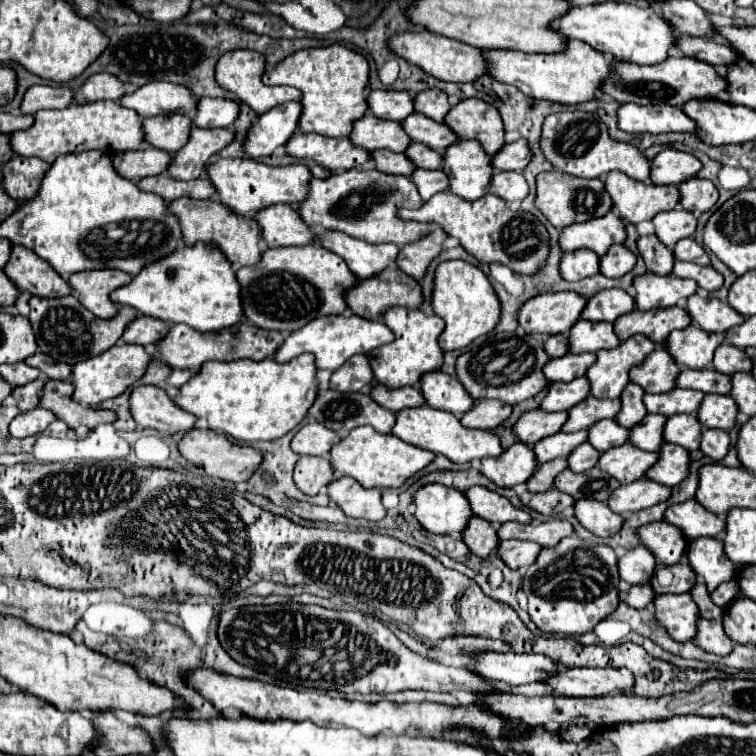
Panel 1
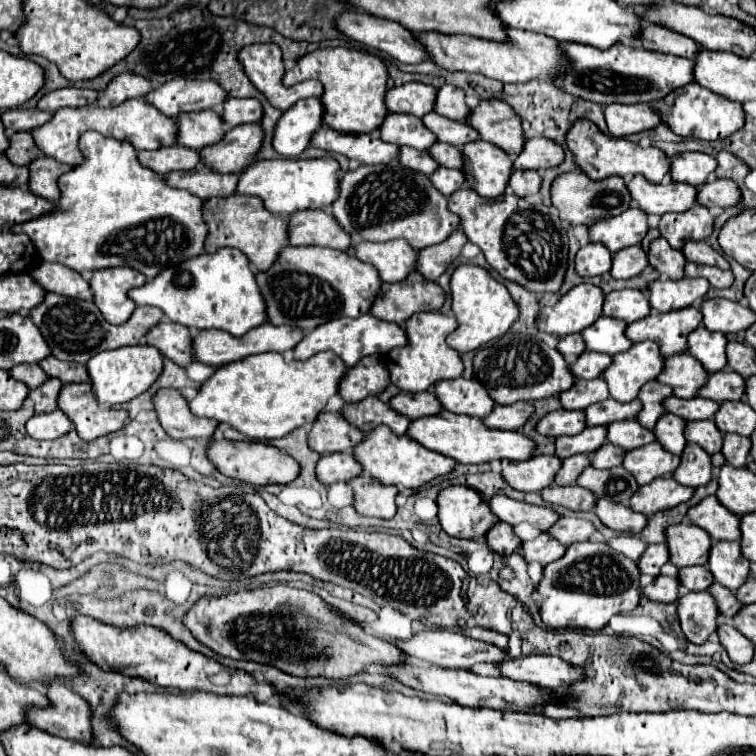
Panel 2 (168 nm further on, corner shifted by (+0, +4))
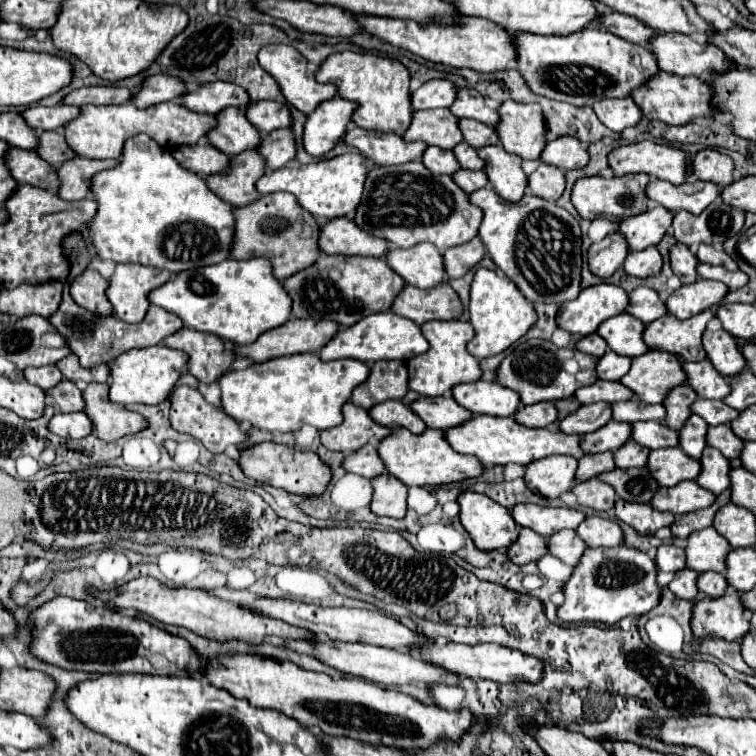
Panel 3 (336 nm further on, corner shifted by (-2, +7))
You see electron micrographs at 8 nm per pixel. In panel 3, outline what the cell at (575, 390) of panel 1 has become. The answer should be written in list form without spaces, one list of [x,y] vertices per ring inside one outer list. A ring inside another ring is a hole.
[[[597,380],[595,384],[587,388],[575,390],[575,398],[581,404],[593,404],[593,402],[619,402],[619,400],[629,400],[633,398],[633,392],[623,386],[621,382],[607,382],[607,380]]]

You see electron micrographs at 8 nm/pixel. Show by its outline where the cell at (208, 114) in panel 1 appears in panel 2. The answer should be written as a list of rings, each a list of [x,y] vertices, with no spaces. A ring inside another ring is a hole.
[[[229,97],[223,103],[223,119],[225,119],[227,127],[247,125],[247,123],[261,123],[263,105],[257,99],[235,99],[235,97]]]

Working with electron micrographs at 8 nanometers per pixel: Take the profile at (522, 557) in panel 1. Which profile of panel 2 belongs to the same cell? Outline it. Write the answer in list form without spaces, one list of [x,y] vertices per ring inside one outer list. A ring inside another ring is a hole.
[[[541,533],[537,539],[525,541],[521,545],[521,549],[523,549],[523,557],[529,563],[539,561],[543,565],[549,565],[549,563],[553,563],[565,555],[567,545],[561,545],[555,537],[549,537],[549,533]]]

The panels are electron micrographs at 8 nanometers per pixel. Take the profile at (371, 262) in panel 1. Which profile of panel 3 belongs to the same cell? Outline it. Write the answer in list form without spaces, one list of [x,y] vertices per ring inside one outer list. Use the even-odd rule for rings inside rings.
[[[427,242],[415,244],[411,248],[389,248],[383,260],[407,284],[417,288],[433,288],[447,280],[441,252]]]

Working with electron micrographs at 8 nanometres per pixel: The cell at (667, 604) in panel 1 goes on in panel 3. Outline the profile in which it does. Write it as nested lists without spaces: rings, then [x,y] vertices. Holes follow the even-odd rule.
[[[731,586],[719,598],[699,596],[693,604],[691,630],[697,640],[723,638],[739,640],[749,630],[749,618],[739,604],[739,594]]]

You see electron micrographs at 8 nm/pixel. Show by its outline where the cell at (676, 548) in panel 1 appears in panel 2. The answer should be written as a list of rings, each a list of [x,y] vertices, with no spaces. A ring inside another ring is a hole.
[[[671,525],[667,531],[667,545],[671,553],[671,563],[677,569],[691,565],[705,565],[709,559],[709,545],[713,545],[709,533],[697,525]]]

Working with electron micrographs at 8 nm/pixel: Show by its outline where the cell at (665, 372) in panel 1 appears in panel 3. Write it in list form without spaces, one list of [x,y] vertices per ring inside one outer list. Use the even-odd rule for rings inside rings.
[[[707,358],[701,362],[683,362],[683,370],[687,374],[687,386],[691,386],[699,398],[721,400],[731,390],[727,378],[721,376]]]

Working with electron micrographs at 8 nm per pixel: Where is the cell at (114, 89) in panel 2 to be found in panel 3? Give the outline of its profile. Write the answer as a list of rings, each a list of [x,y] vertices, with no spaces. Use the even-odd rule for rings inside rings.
[[[155,74],[149,76],[141,82],[139,90],[133,92],[131,104],[135,104],[137,108],[147,108],[159,102],[167,102],[173,98],[179,98],[185,92],[185,86],[177,82],[177,78],[165,76],[165,74]]]

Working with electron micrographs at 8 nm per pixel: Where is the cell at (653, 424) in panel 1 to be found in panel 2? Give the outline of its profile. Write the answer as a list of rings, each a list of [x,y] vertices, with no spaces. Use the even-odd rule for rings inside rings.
[[[667,413],[665,417],[661,417],[653,429],[653,433],[657,435],[657,441],[673,455],[681,455],[685,445],[687,445],[687,439],[685,439],[685,419],[673,415],[673,413]]]

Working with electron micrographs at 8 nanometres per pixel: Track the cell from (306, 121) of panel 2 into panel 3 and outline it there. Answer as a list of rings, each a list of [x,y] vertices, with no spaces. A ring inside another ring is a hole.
[[[335,96],[321,102],[313,112],[309,112],[303,126],[303,148],[307,154],[319,158],[329,152],[343,138],[353,110],[353,102]]]

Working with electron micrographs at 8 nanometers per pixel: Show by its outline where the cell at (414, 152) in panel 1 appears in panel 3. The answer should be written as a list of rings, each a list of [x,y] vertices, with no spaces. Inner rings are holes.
[[[459,142],[453,148],[453,154],[455,154],[461,168],[469,168],[469,170],[481,170],[483,168],[483,160],[477,158],[477,150],[467,146],[465,142]]]

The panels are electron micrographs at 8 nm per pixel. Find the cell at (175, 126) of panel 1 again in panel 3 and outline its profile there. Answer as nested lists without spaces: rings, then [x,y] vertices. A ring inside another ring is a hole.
[[[231,106],[223,108],[219,114],[215,114],[215,122],[215,128],[207,132],[207,140],[223,154],[231,156],[259,146],[261,134],[247,122],[243,110]]]

